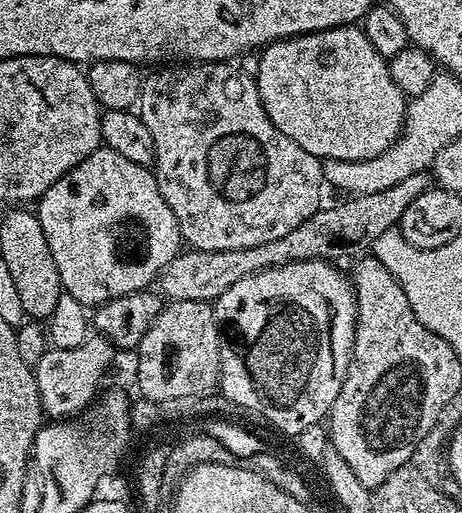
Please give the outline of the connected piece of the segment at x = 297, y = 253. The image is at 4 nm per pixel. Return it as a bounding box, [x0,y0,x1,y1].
[156,170,435,303]

